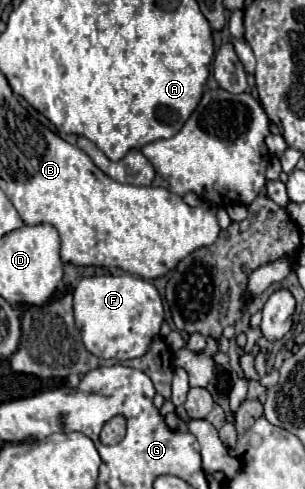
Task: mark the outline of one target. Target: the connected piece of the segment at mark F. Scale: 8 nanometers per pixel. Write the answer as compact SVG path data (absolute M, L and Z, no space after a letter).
M92 276L82 278L74 288L74 318L88 352L106 360L130 360L146 354L152 338L160 332L164 308L158 290L138 276Z

